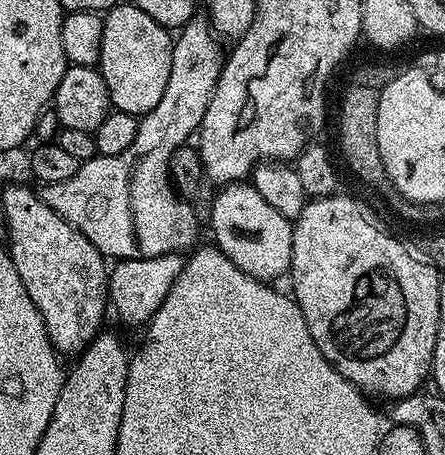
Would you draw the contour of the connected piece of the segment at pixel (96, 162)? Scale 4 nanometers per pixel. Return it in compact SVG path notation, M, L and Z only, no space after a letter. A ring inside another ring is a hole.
M194 17L185 27L179 28L172 45L170 81L166 81L166 93L162 93L162 101L158 101L158 105L154 105L150 113L139 116L138 133L130 149L122 149L122 153L113 155L96 154L90 161L80 164L74 177L47 184L43 188L42 198L46 205L50 205L50 209L54 209L58 217L74 225L74 229L78 229L82 237L86 237L86 241L90 241L90 245L94 245L94 249L98 249L109 260L174 255L197 246L196 238L202 233L202 226L195 220L190 203L177 194L169 178L168 166L171 154L199 132L202 117L206 117L206 109L218 85L218 77L226 58L225 48L220 48L219 42L221 40L214 34L207 18Z

